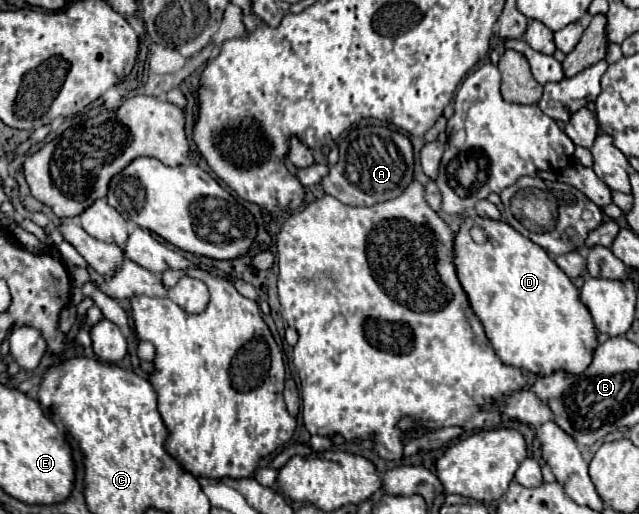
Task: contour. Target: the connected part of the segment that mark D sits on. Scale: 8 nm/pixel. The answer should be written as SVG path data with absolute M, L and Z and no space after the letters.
M464 217L454 237L452 263L492 349L502 363L536 375L550 375L558 369L580 375L590 365L596 329L590 311L580 303L578 289L542 247L518 235L504 221L482 219L486 243L474 243L470 229L478 221L478 217Z

